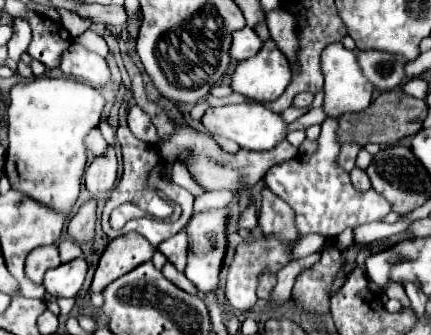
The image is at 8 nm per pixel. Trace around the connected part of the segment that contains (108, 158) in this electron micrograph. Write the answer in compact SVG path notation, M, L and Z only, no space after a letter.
M112 146L106 148L102 156L96 156L86 172L84 172L84 182L90 194L100 194L104 190L110 190L116 180L116 152Z

